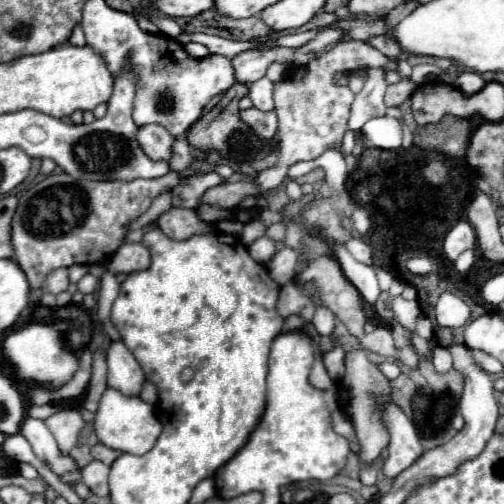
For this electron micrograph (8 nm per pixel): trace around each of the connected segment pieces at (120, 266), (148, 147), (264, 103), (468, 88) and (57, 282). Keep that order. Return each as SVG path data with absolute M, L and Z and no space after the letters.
M123 244L115 250L115 254L107 262L107 270L113 274L131 274L137 270L145 270L149 266L149 252L143 244Z
M143 124L137 128L137 144L153 160L169 160L173 136L161 124Z
M259 78L257 82L249 84L249 94L247 94L251 100L253 100L253 106L255 108L261 108L261 110L273 110L275 104L273 104L273 82L269 82L269 78Z
M463 72L463 74L457 78L455 86L457 86L461 92L465 92L465 94L473 94L473 92L479 92L479 90L485 86L485 80L483 80L477 72Z
M57 268L53 270L47 280L45 280L45 286L47 286L47 292L51 294L59 294L63 290L67 290L67 284L69 284L69 272L67 268Z

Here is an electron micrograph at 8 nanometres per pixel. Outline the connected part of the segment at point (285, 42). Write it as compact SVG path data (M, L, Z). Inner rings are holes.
M315 28L315 30L309 30L309 32L301 32L301 34L287 34L287 36L279 36L279 38L269 38L273 44L279 44L279 46L289 46L289 48L301 48L305 46L309 40L313 40L323 28Z

